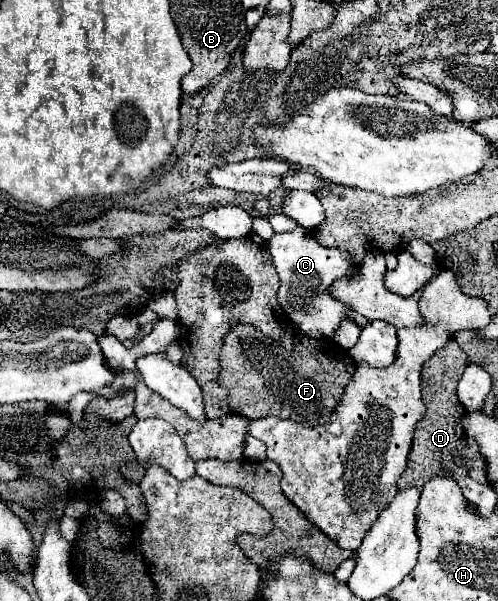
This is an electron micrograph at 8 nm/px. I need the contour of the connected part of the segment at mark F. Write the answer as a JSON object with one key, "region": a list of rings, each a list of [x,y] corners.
{"region":[[[237,325],[225,337],[219,383],[229,391],[231,411],[247,419],[275,415],[307,427],[323,425],[355,375],[349,351],[339,351],[331,339],[295,335],[295,349],[285,351],[251,325]]]}

